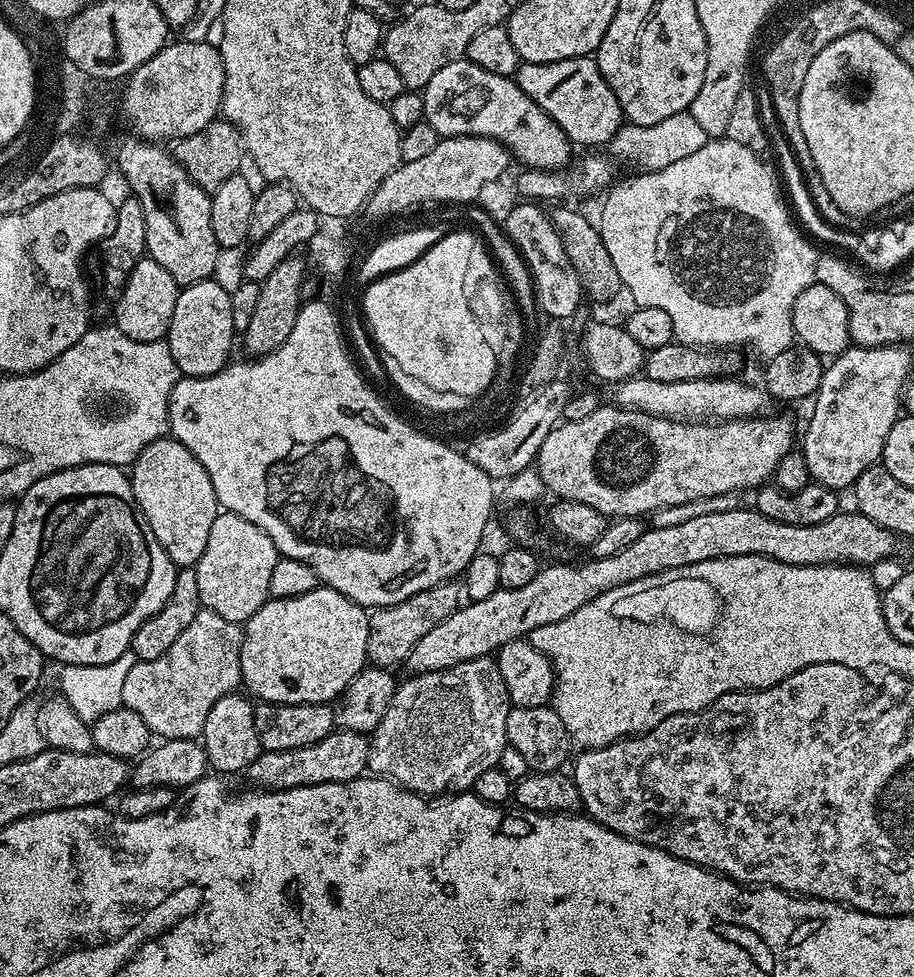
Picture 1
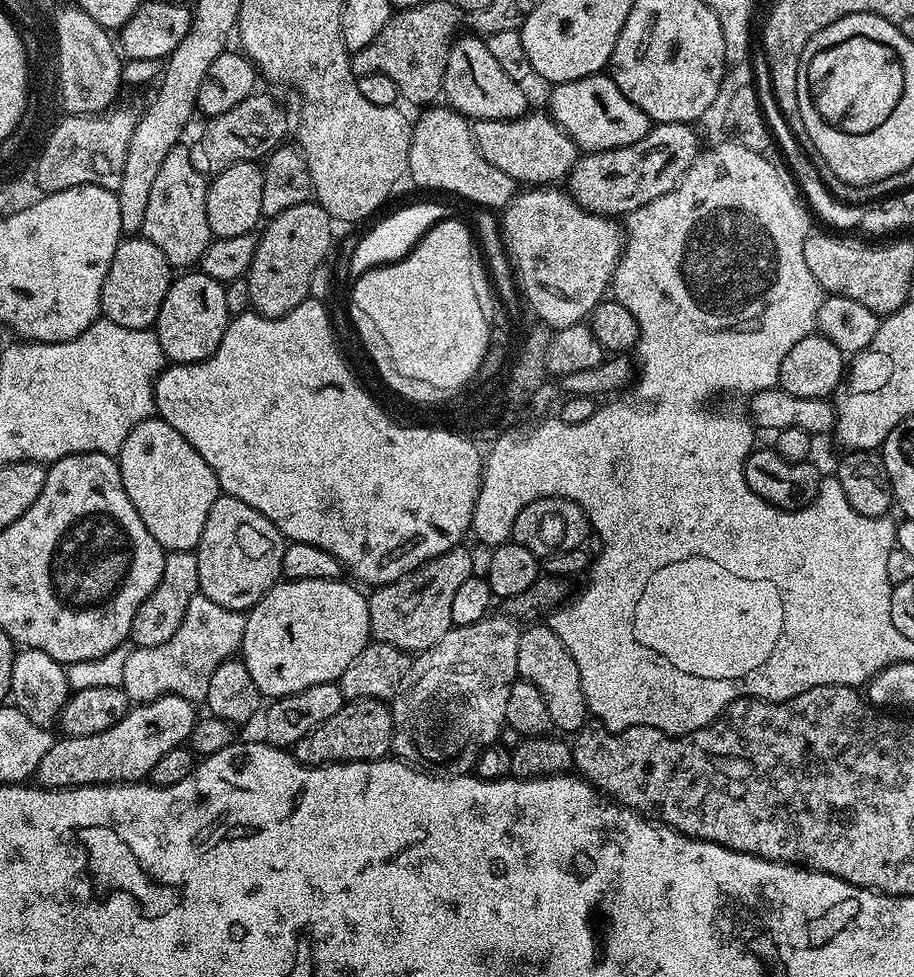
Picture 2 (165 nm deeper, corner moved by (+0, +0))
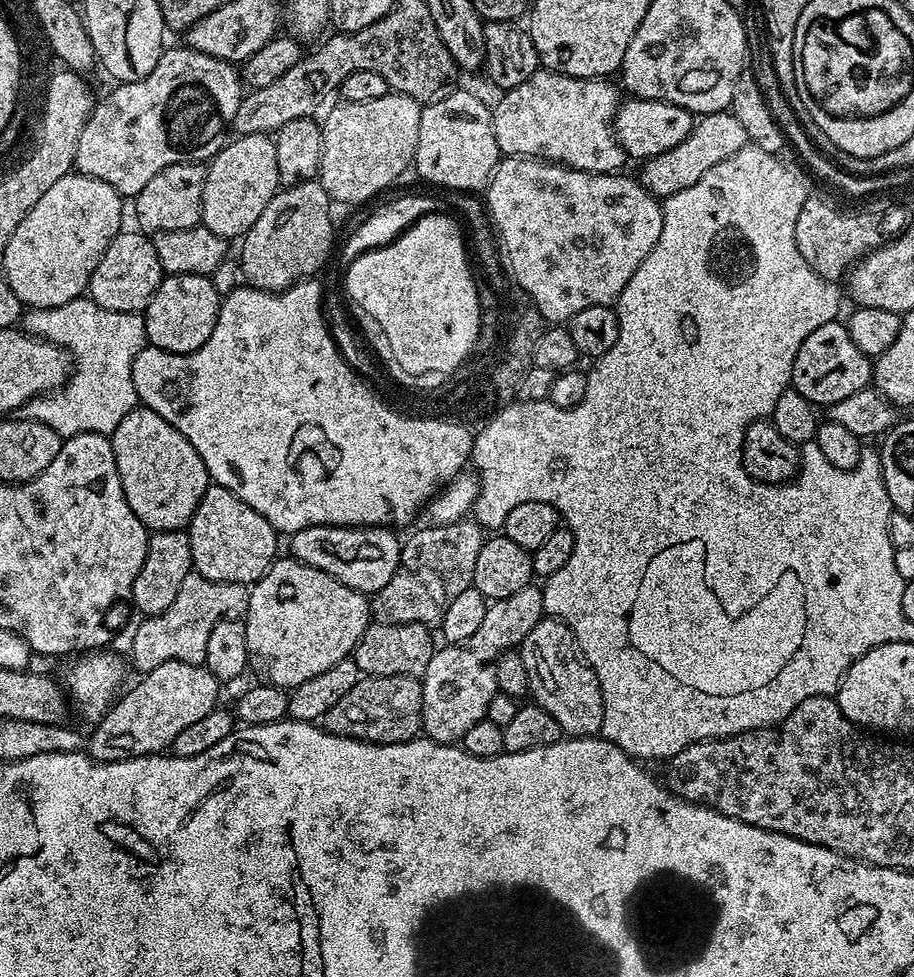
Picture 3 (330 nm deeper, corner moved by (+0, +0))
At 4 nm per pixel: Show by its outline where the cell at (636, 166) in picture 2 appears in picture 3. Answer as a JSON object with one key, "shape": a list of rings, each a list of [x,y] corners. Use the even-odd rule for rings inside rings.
{"shape":[[[731,110],[703,113],[693,123],[690,134],[674,150],[666,150],[666,154],[658,154],[654,158],[643,161],[644,168],[638,173],[640,184],[646,191],[657,198],[667,198],[686,190],[686,186],[694,186],[718,162],[726,162],[726,158],[734,158],[738,150],[749,147],[745,128],[734,118]]]}

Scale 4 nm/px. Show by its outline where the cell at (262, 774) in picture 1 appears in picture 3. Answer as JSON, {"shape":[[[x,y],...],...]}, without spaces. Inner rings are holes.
{"shape":[[[364,676],[348,693],[339,700],[331,710],[319,720],[321,728],[325,728],[335,736],[345,736],[361,740],[367,744],[401,744],[407,740],[415,740],[421,735],[422,725],[422,686],[414,676]]]}

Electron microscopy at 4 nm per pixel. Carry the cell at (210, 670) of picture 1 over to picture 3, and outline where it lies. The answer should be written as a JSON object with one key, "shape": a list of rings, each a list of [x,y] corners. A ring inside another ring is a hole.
{"shape":[[[194,570],[182,582],[178,598],[170,605],[170,610],[162,614],[145,618],[135,635],[130,653],[132,664],[137,673],[143,674],[162,666],[162,662],[177,660],[187,664],[203,664],[206,658],[206,641],[210,639],[210,630],[220,620],[240,618],[248,611],[244,596],[250,591],[249,585],[214,582],[205,576],[199,576]]]}

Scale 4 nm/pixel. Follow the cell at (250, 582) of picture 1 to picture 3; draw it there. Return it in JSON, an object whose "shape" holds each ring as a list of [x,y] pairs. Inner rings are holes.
{"shape":[[[209,483],[194,518],[188,523],[188,537],[192,551],[192,567],[199,576],[210,578],[214,582],[253,585],[262,579],[273,560],[277,559],[276,539],[278,533],[258,510],[246,506],[221,484]]]}

